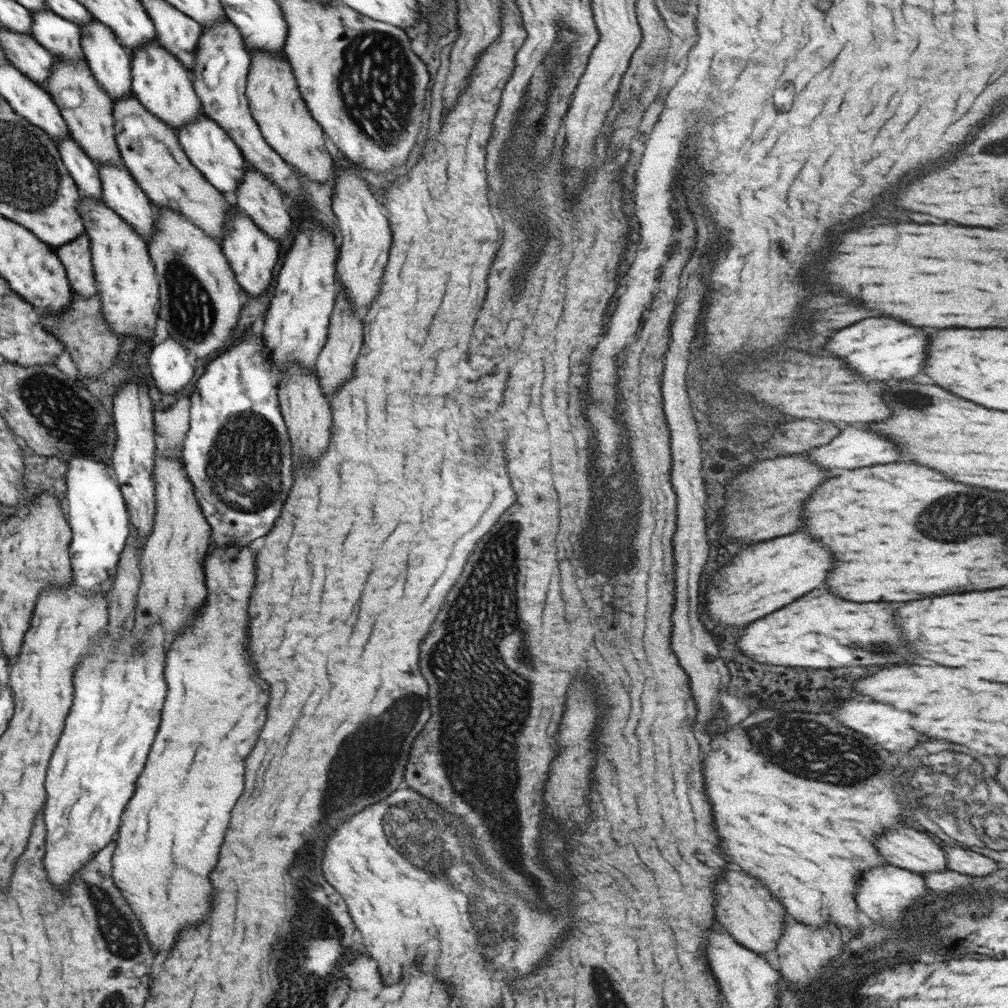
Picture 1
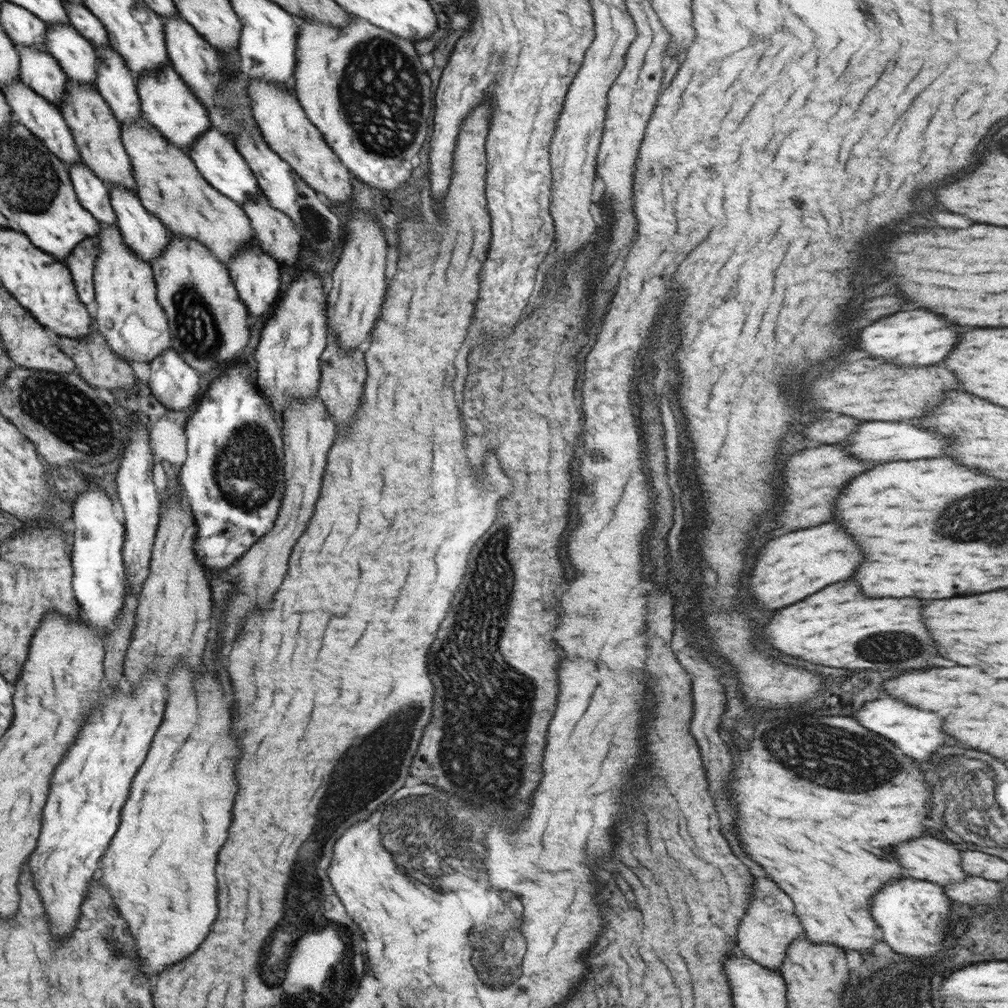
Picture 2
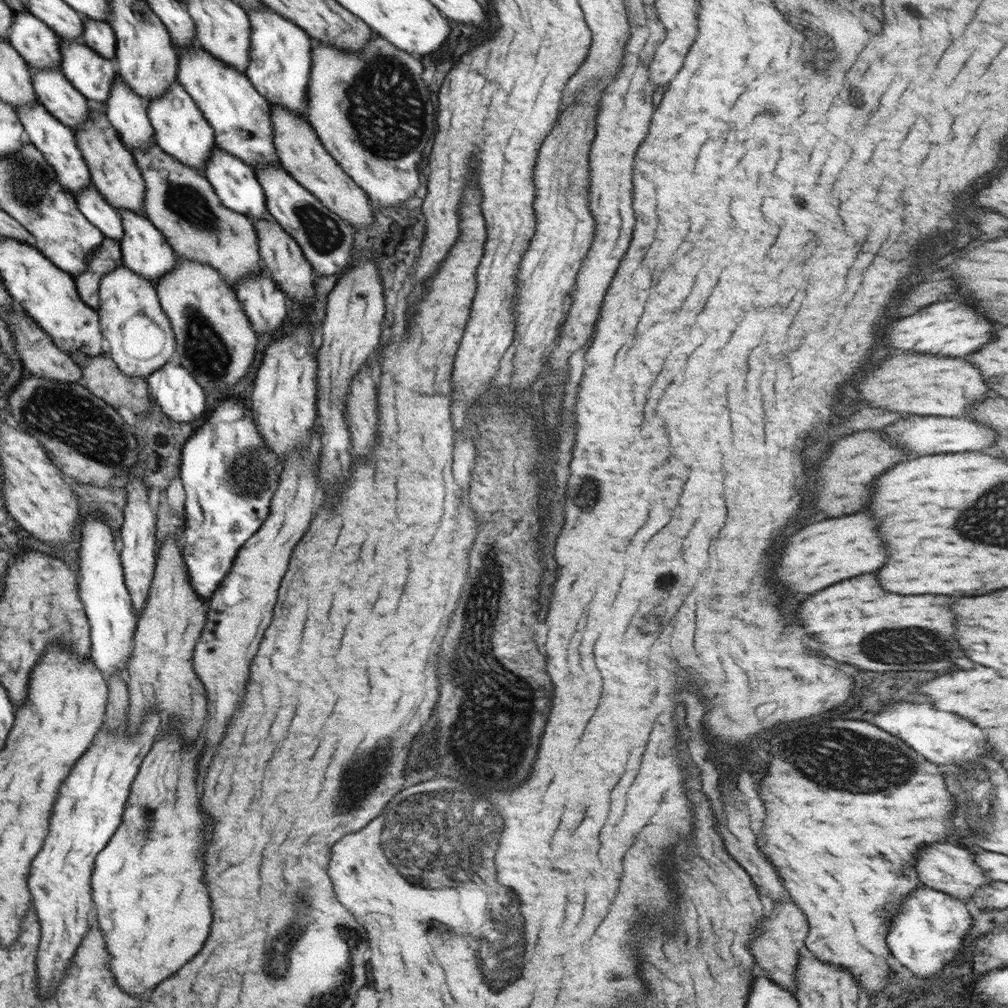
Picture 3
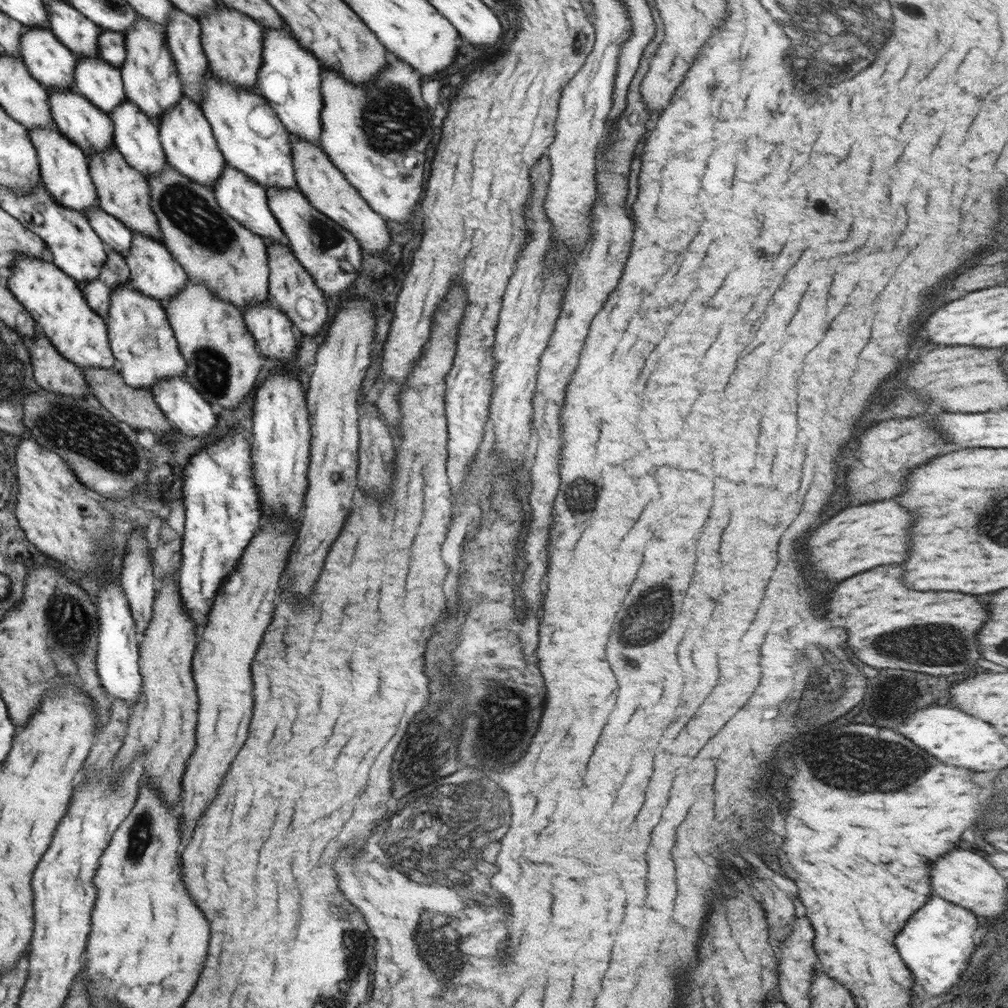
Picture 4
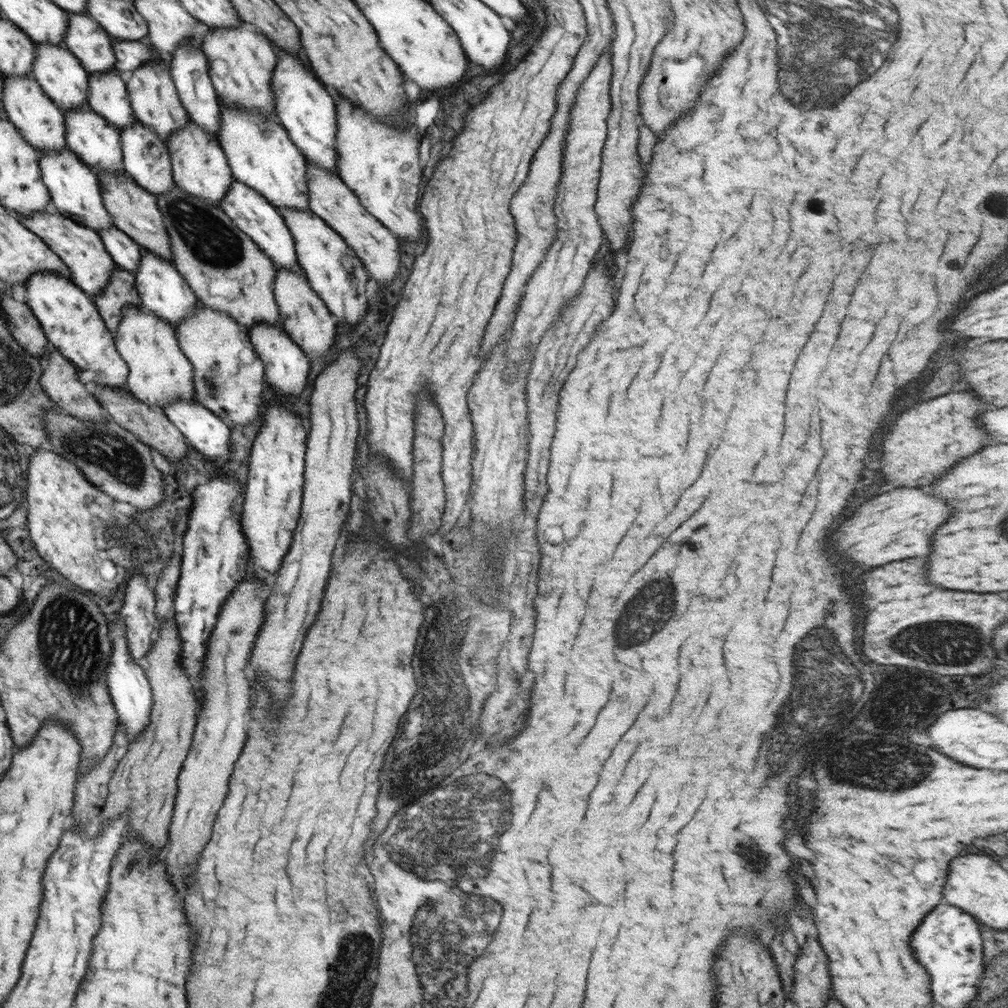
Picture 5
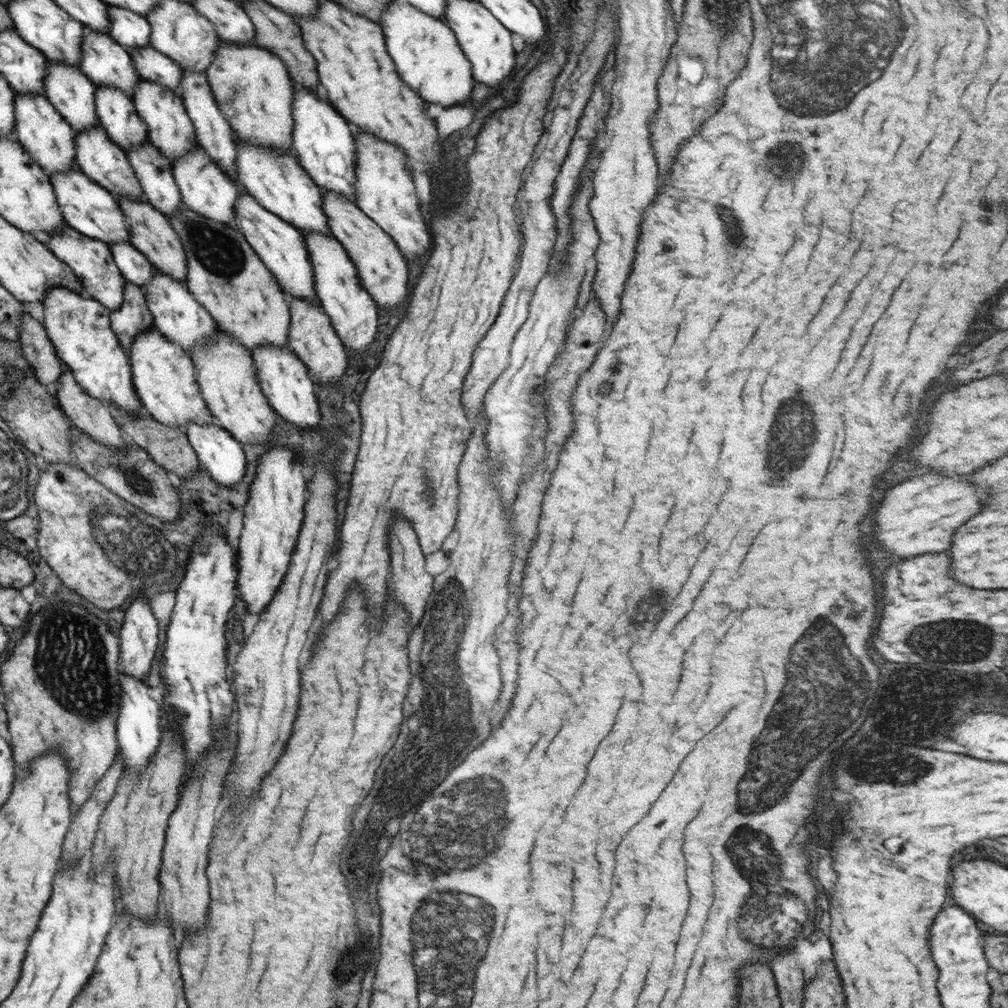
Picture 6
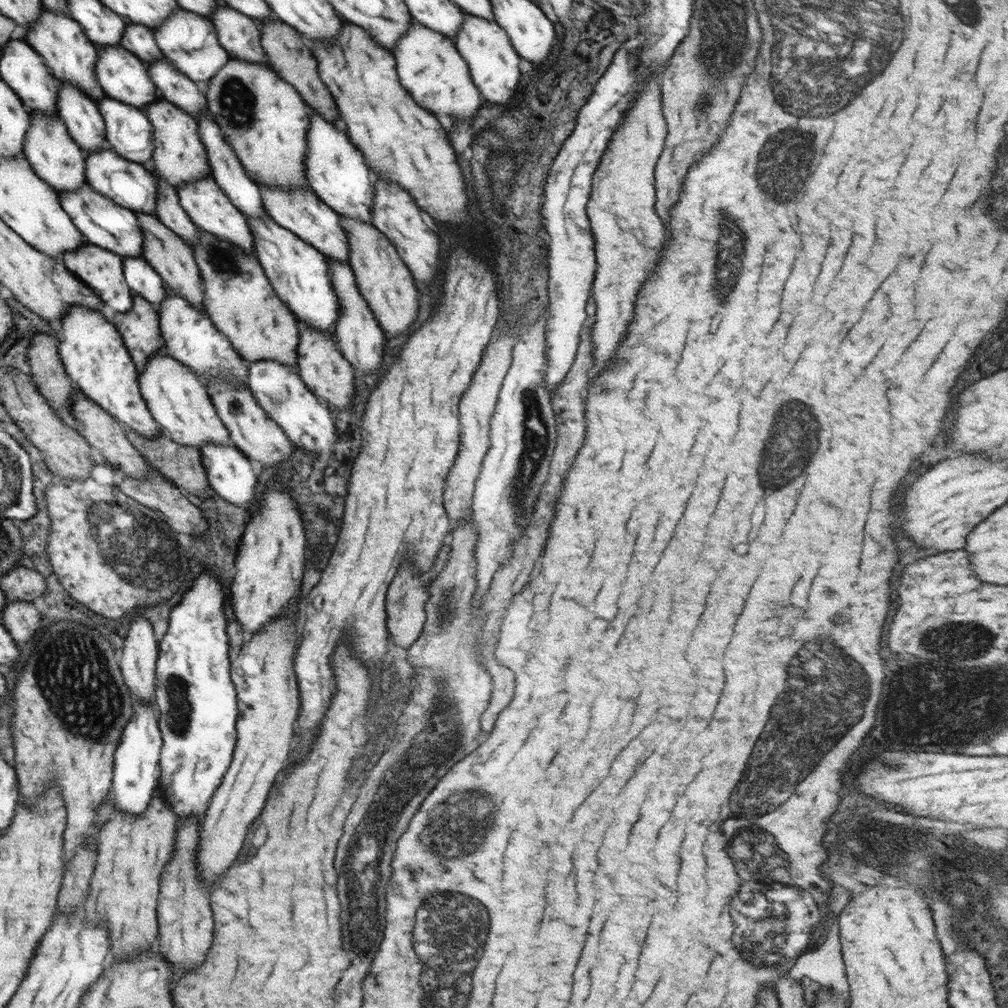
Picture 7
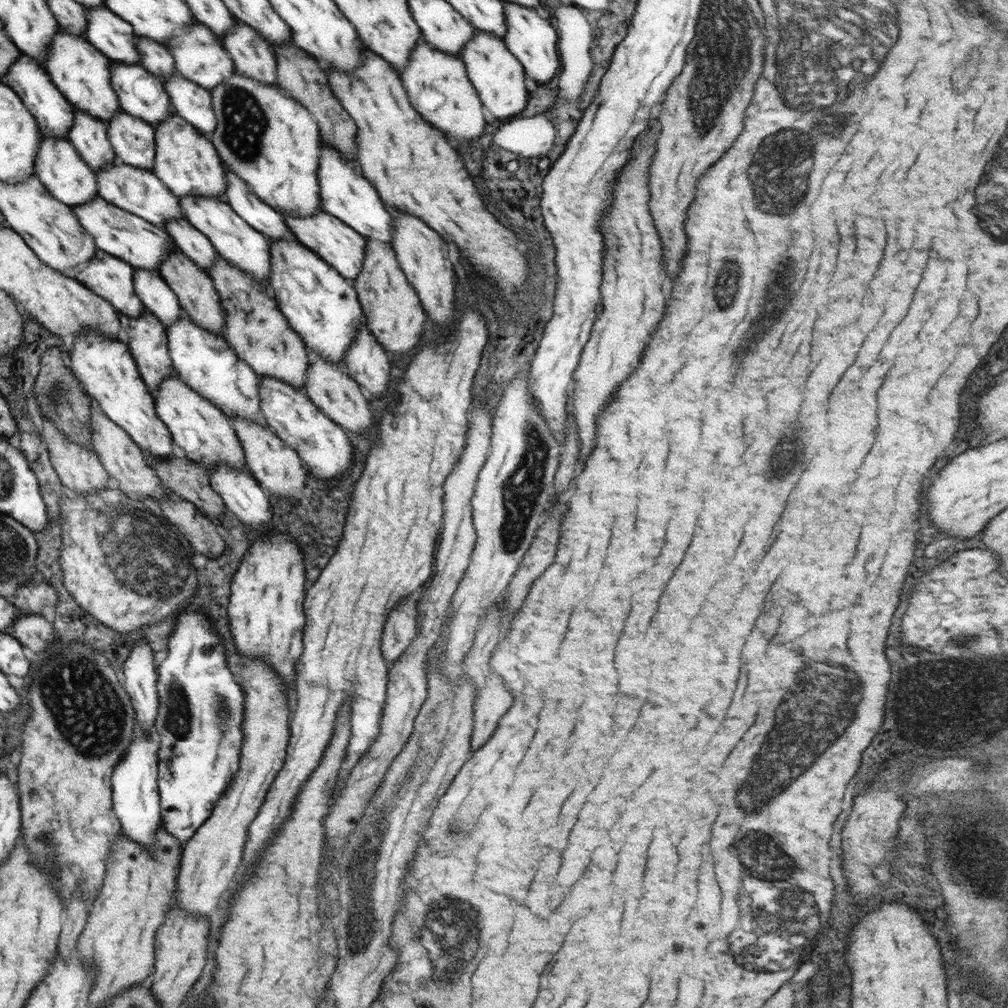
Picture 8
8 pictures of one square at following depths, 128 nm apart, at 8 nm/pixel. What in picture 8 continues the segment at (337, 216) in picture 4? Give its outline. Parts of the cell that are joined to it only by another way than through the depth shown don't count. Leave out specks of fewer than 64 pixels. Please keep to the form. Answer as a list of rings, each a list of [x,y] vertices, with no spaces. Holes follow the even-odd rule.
[[[366,237],[366,252],[362,270],[351,282],[357,292],[368,330],[376,336],[379,344],[390,358],[408,356],[420,344],[427,314],[420,298],[408,278],[406,278],[395,255],[393,247]]]

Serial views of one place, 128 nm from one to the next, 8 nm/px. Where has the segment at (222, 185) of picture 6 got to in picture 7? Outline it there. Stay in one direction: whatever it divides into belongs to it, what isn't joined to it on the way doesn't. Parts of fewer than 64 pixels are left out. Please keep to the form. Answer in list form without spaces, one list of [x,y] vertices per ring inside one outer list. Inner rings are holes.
[[[206,176],[202,180],[180,186],[178,194],[180,206],[184,208],[184,212],[191,218],[191,222],[195,223],[200,230],[210,232],[220,240],[238,246],[240,250],[244,250],[244,254],[255,254],[255,238],[252,235],[251,226],[248,225],[247,216],[230,202],[230,198],[224,194],[223,188],[212,176]]]

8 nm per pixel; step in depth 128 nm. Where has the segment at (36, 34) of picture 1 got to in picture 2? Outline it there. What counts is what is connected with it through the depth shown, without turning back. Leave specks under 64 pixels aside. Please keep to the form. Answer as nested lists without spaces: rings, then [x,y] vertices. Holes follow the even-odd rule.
[[[48,24],[46,42],[46,51],[50,53],[58,62],[68,78],[72,78],[78,84],[88,84],[95,86],[95,79],[98,78],[97,54],[94,45],[82,36],[76,28],[70,24]]]

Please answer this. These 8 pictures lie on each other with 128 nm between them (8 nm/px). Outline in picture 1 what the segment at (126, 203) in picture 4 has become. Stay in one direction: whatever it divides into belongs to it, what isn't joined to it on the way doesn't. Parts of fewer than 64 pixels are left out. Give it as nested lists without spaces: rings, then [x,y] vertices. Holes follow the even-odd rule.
[[[54,56],[54,66],[50,78],[45,83],[46,91],[59,105],[59,110],[67,121],[72,138],[84,153],[96,164],[124,166],[118,140],[114,140],[114,119],[110,96],[92,74],[86,60],[68,62]]]

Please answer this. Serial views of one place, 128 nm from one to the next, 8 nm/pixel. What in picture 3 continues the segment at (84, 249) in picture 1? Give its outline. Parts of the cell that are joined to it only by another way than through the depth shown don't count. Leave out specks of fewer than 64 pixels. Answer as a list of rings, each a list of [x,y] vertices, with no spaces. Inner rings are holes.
[[[105,238],[104,242],[100,246],[96,246],[92,256],[88,258],[86,272],[75,277],[78,294],[90,308],[100,308],[101,302],[98,290],[102,276],[123,264],[120,246],[121,242],[116,242],[112,238]]]

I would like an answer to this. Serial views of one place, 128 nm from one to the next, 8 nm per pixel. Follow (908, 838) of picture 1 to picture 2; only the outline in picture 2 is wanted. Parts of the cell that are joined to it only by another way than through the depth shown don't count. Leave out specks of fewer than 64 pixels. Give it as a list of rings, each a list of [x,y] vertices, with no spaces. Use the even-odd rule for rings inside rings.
[[[930,836],[900,844],[896,856],[910,877],[941,887],[962,882],[969,876],[961,866],[960,848]]]

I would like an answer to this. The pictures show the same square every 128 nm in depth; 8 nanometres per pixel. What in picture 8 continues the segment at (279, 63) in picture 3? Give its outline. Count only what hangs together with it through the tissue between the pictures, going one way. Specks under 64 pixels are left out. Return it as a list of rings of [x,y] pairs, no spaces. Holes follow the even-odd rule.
[[[320,142],[320,164],[318,164],[318,183],[320,183],[320,199],[324,212],[336,216],[367,238],[380,240],[384,244],[392,245],[392,216],[386,211],[376,188],[356,170],[351,161],[346,161],[336,148],[326,142]]]

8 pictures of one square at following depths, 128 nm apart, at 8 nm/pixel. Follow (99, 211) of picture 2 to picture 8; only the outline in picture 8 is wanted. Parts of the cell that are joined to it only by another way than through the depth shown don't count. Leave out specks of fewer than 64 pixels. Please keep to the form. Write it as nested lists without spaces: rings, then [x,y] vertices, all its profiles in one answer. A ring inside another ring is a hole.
[[[134,267],[132,283],[142,304],[165,328],[185,314],[178,297],[158,272]]]

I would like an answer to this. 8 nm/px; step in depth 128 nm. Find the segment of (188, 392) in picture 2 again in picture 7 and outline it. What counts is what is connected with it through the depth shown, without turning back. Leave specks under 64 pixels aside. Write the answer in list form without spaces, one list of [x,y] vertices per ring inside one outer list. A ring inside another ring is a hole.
[[[204,444],[200,446],[202,464],[204,465],[212,493],[218,495],[238,508],[248,508],[256,503],[256,482],[258,473],[255,463],[236,446],[218,446],[218,444]]]

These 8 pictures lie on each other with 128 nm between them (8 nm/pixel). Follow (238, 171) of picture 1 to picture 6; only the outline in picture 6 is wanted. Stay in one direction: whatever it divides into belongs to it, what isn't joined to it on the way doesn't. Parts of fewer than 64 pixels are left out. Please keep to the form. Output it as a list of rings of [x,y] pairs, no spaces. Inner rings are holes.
[[[246,190],[239,192],[239,198],[235,205],[235,227],[245,236],[247,241],[255,249],[260,260],[266,268],[274,274],[276,282],[280,284],[283,293],[290,298],[302,298],[308,302],[320,303],[314,287],[314,271],[312,271],[312,261],[306,249],[304,235],[288,222],[278,218],[276,214],[268,212],[262,208],[256,198],[248,194]]]

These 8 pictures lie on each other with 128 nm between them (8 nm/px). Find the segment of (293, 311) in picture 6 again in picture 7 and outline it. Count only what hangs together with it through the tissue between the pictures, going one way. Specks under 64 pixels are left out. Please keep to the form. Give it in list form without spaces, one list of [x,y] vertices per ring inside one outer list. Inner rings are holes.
[[[300,325],[300,344],[298,344],[297,370],[304,382],[304,385],[314,394],[321,402],[327,406],[346,406],[355,398],[355,376],[356,371],[342,357],[335,336],[318,332],[310,326]]]

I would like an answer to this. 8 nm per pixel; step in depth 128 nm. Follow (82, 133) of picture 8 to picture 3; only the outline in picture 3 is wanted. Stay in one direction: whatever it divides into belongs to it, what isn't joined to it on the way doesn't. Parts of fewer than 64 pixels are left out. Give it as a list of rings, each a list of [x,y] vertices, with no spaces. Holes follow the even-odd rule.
[[[15,12],[7,40],[26,60],[30,69],[61,69],[63,54],[60,53],[60,36],[30,12]]]

